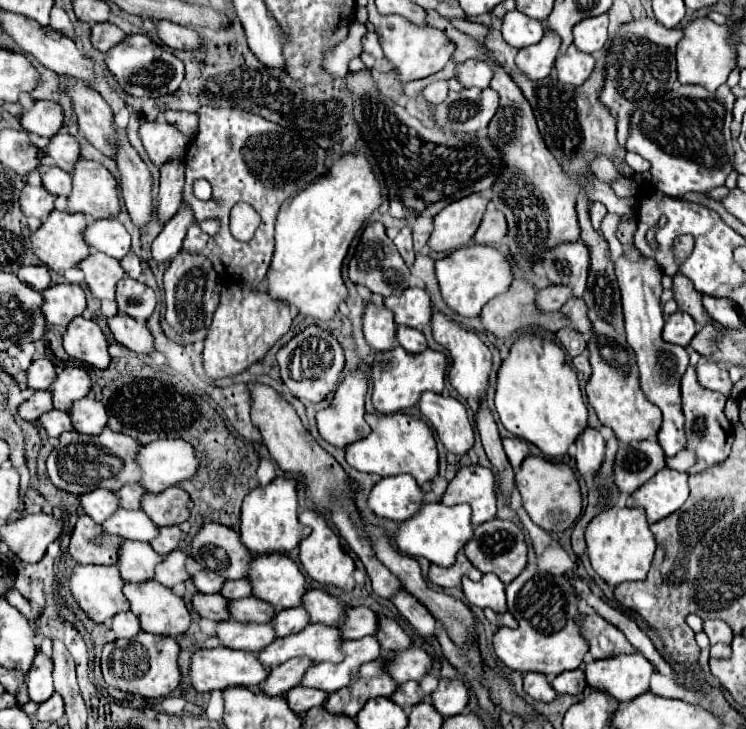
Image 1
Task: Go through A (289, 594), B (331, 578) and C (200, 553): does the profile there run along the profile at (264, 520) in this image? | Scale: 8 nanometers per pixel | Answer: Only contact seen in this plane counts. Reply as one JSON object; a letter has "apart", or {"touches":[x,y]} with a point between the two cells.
{"A":{"touches":[271,554]},"B":{"touches":[303,525]},"C":{"touches":[244,545]}}

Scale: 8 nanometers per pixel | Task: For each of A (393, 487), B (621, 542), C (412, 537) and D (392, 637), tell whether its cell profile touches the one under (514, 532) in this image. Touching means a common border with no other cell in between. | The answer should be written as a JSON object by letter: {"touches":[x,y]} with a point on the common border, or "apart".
{"A":"apart","B":"apart","C":{"touches":[469,538]},"D":"apart"}

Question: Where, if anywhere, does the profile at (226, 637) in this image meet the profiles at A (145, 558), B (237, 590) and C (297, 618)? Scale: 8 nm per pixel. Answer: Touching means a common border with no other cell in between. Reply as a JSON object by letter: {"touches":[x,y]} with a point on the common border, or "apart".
{"A":"apart","B":"apart","C":{"touches":[272,630]}}

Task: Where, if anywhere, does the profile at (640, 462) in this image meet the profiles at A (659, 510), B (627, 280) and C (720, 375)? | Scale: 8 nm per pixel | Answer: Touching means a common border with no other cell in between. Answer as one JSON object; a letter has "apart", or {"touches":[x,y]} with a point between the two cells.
{"A":{"touches":[647,480]},"B":{"touches":[660,446]},"C":"apart"}

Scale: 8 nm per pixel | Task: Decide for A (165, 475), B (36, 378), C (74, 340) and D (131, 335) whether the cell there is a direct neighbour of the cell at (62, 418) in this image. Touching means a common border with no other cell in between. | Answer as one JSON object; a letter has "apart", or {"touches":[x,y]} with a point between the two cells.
{"A":"apart","B":"apart","C":"apart","D":"apart"}

